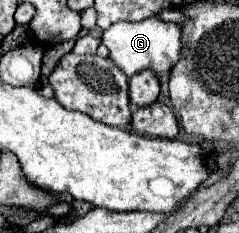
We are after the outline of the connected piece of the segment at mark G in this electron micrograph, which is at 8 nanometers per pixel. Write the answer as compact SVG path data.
M157 16L147 18L143 22L115 22L101 36L103 46L109 48L109 58L123 68L127 76L141 72L145 68L155 70L159 76L175 66L181 54L181 28L173 22L163 22Z

